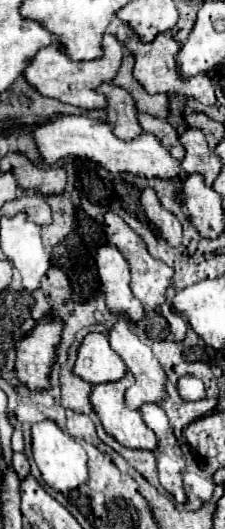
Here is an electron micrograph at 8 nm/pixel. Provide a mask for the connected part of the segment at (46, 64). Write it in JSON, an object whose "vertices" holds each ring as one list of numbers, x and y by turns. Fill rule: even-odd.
{"vertices":[[104,34,104,56,100,60,92,60,92,62,74,62,66,56,64,48,56,42,50,44,48,48,42,48,32,64,26,68,24,76,26,80,42,94,42,96,50,96,56,98,60,102,72,104,72,106,82,106,86,110,96,110,96,108,106,108,106,98,102,94,96,94,96,88,104,82,112,82,118,68,122,66,122,58,124,58,124,44,112,36,112,34]]}

